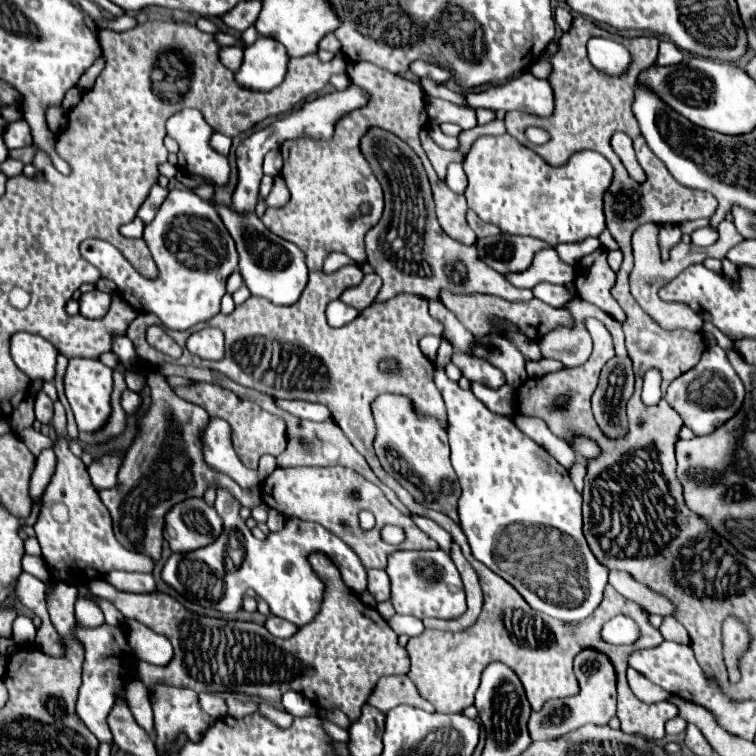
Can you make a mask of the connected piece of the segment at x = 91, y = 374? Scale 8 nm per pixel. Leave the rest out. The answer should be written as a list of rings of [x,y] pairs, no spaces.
[[[82,357],[70,359],[66,375],[64,375],[64,391],[66,391],[68,403],[74,411],[80,431],[96,433],[110,421],[110,415],[112,415],[112,405],[110,405],[112,369],[102,365],[98,359],[82,359]]]

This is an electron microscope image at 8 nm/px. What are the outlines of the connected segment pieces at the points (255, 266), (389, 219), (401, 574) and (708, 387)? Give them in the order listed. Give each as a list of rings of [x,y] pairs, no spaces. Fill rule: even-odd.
[[[218,203],[214,207],[236,243],[240,257],[238,269],[250,293],[256,297],[264,297],[274,305],[296,303],[308,281],[308,267],[304,261],[304,253],[294,243],[288,243],[286,239],[268,231],[264,223],[256,217],[256,213],[238,213],[224,203]]]
[[[370,127],[360,141],[360,149],[366,161],[370,163],[376,179],[380,181],[386,201],[382,219],[366,233],[364,239],[368,265],[384,281],[376,303],[384,303],[400,293],[412,293],[428,301],[440,301],[440,293],[444,289],[456,295],[496,295],[506,301],[530,301],[534,297],[532,291],[510,285],[504,275],[492,269],[482,269],[482,261],[478,259],[476,247],[466,247],[442,231],[434,213],[430,183],[422,161],[402,139],[382,127]],[[416,205],[424,205],[424,223],[420,227],[416,221]]]
[[[396,551],[388,555],[386,573],[392,583],[392,605],[398,615],[414,615],[418,619],[458,619],[466,611],[464,587],[460,573],[450,555],[436,551]]]
[[[718,345],[708,347],[702,353],[700,363],[686,371],[684,375],[676,377],[666,391],[666,401],[682,417],[684,425],[694,431],[694,435],[712,433],[718,425],[728,421],[740,409],[742,399],[744,399],[742,381],[732,369],[724,349],[720,349]]]

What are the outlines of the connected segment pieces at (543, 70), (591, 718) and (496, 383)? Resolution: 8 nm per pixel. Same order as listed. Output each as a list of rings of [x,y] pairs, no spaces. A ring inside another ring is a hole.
[[[538,59],[538,61],[530,67],[530,71],[532,71],[536,77],[546,79],[546,77],[552,73],[552,63],[550,63],[548,59]]]
[[[586,649],[578,653],[578,657],[574,659],[574,673],[580,685],[578,695],[564,699],[550,699],[544,703],[540,711],[532,711],[528,721],[528,731],[532,741],[556,739],[588,723],[608,725],[608,721],[616,715],[616,673],[608,657],[604,657],[600,651]]]
[[[452,353],[450,359],[468,381],[478,381],[490,389],[500,389],[506,383],[504,373],[500,373],[500,369],[496,369],[494,365],[490,365],[486,359],[478,359],[466,353]]]

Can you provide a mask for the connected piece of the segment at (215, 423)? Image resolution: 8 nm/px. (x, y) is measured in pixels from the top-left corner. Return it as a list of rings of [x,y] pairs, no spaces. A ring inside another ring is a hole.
[[[210,417],[206,429],[202,429],[200,441],[202,441],[204,461],[212,469],[232,477],[242,489],[258,485],[258,473],[244,467],[236,457],[232,447],[232,429],[224,419]]]

